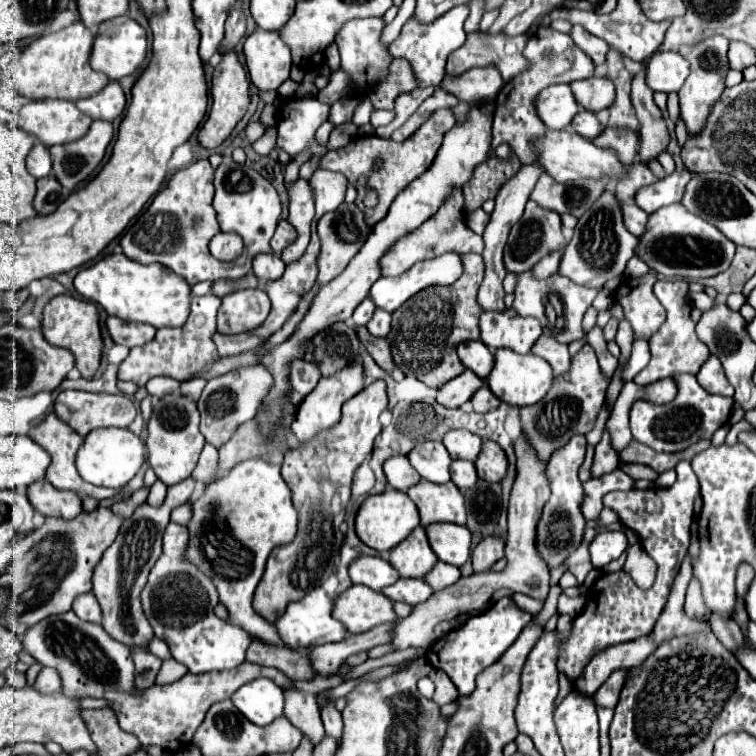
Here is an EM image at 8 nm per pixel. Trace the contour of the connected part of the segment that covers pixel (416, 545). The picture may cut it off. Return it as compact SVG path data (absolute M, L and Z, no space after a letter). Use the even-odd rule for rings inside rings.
M418 525L404 541L388 551L388 561L400 577L424 577L438 559L428 545L424 527Z

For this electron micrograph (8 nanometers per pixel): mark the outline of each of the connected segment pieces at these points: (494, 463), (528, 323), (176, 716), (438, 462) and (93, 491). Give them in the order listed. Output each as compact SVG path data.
M484 441L474 465L476 465L480 479L490 481L490 483L498 483L506 475L508 459L506 459L506 453L502 451L500 445L496 445L494 441Z
M512 309L484 311L480 317L482 341L488 349L512 349L516 353L530 353L542 327L534 317L522 317Z
M68 611L62 615L52 615L42 619L22 639L24 649L42 665L54 667L62 677L62 691L68 697L94 697L108 701L108 707L116 713L118 725L122 731L138 737L142 749L146 751L150 745L158 745L168 753L184 751L204 721L206 711L216 701L230 699L232 691L242 687L244 683L268 677L280 689L292 687L292 679L288 679L282 671L272 667L262 667L244 661L240 667L228 671L210 671L210 673L186 673L180 681L160 687L136 689L134 685L134 663L130 649L122 643L110 639L110 635L98 623L82 621L76 613Z
M434 441L418 443L408 453L408 459L410 459L412 467L420 473L422 479L432 481L432 483L450 481L452 457L448 455L448 451L442 443L434 443Z
M48 413L46 419L44 419L42 423L38 423L34 429L30 429L28 437L32 437L42 449L48 451L48 455L50 455L52 461L50 461L50 465L48 465L48 469L46 469L46 481L50 481L56 489L68 489L68 491L78 493L80 497L84 497L84 495L92 495L92 497L96 497L96 499L114 497L114 495L118 493L118 489L96 487L96 485L92 485L92 483L88 483L88 481L84 481L84 479L80 477L80 473L76 471L74 459L76 459L76 451L78 451L78 447L82 445L84 439L82 439L82 437L80 437L80 435L68 425L68 423L60 421L60 419L56 417L56 413Z

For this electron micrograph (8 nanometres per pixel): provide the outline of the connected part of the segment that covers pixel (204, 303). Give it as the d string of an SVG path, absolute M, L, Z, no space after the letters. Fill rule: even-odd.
M204 295L192 297L192 313L184 327L180 329L160 329L152 341L146 345L130 349L130 355L120 363L118 379L120 381L134 381L138 387L146 385L148 379L162 375L172 377L176 381L188 381L204 371L210 371L212 363L220 359L216 345L212 341L216 333L216 313L220 309L220 297Z

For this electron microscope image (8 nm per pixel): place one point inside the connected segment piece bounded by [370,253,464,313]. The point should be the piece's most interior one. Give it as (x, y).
(389, 293)

